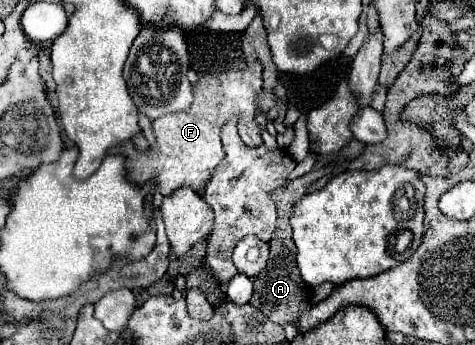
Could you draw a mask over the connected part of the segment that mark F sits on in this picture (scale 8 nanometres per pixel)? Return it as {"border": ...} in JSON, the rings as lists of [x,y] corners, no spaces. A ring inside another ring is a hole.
{"border":[[[246,64],[246,68],[230,68],[218,74],[206,74],[192,86],[194,102],[188,110],[160,116],[152,122],[156,136],[156,146],[140,152],[134,142],[122,142],[120,154],[126,156],[128,178],[134,184],[144,184],[152,178],[160,180],[160,192],[168,196],[170,192],[190,186],[196,192],[204,190],[214,168],[224,160],[224,150],[220,142],[220,128],[232,117],[238,118],[239,135],[250,147],[262,144],[261,127],[256,123],[254,98],[262,88],[262,64]]]}

